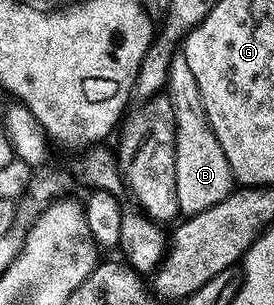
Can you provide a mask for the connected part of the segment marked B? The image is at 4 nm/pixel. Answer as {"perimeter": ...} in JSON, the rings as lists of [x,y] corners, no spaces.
{"perimeter":[[[177,53],[167,73],[165,94],[169,99],[169,113],[175,122],[175,170],[177,171],[177,199],[180,214],[188,217],[199,214],[219,202],[223,202],[234,190],[235,180],[228,159],[208,125],[204,104],[197,90],[197,79],[185,62],[182,53]]]}

